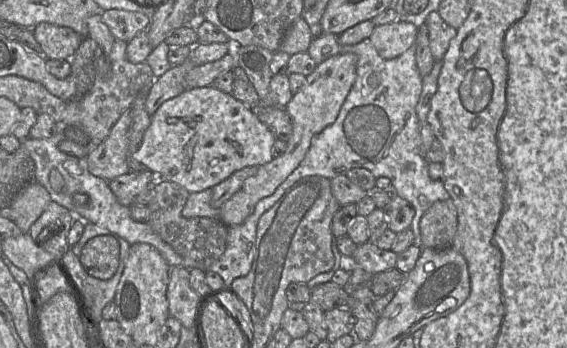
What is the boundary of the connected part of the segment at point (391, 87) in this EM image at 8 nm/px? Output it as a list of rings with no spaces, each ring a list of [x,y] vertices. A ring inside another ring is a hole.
[[[322,33],[319,37],[312,39],[307,51],[318,65],[328,58],[341,53],[354,53],[357,58],[356,79],[349,91],[339,115],[334,123],[315,135],[310,147],[299,166],[279,185],[275,192],[261,199],[255,206],[253,213],[240,225],[228,226],[227,247],[224,254],[208,268],[218,273],[226,286],[231,286],[233,280],[246,276],[253,263],[256,248],[257,224],[261,215],[269,210],[284,194],[284,192],[299,179],[318,175],[333,179],[338,175],[346,175],[353,168],[366,168],[376,178],[387,177],[391,180],[397,195],[406,199],[415,209],[415,215],[410,229],[413,230],[413,244],[422,246],[420,235],[420,220],[425,211],[436,201],[448,200],[450,195],[441,180],[433,180],[428,173],[429,162],[422,154],[422,138],[420,134],[421,123],[417,117],[416,106],[422,91],[422,77],[416,63],[416,45],[411,46],[400,56],[394,59],[383,59],[375,49],[370,38],[355,45],[341,45],[338,36],[331,33]]]

